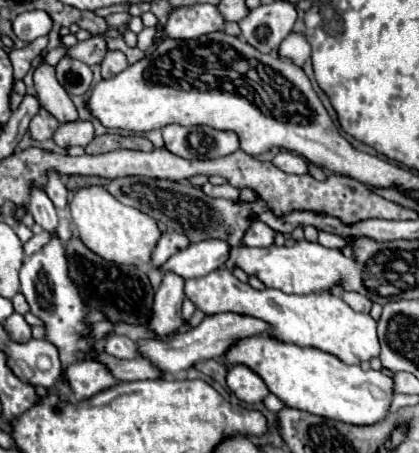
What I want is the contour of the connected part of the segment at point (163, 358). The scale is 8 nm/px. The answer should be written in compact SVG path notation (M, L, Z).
M215 313L215 315L205 315L203 321L189 329L183 335L171 335L169 341L155 341L155 339L143 339L139 341L139 351L143 357L147 357L153 365L157 365L165 375L179 375L181 369L193 367L201 359L221 359L225 349L237 339L251 337L255 333L265 333L269 331L271 325L265 323L263 319L251 317L251 315L241 315L241 313Z

